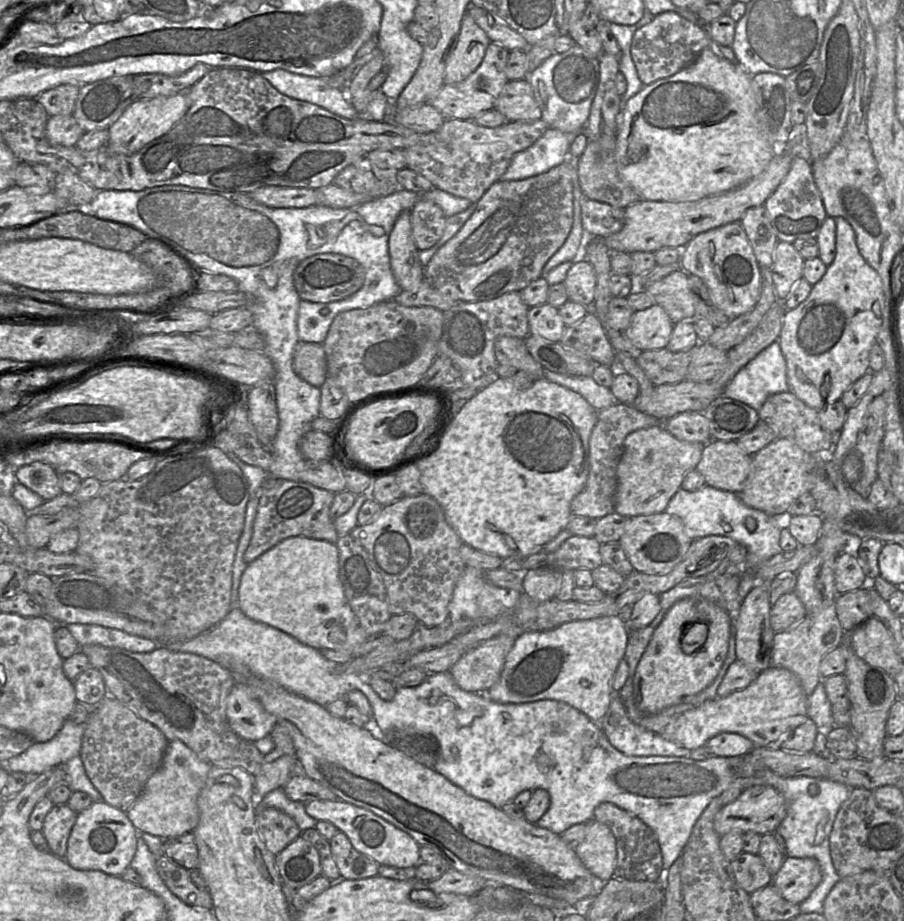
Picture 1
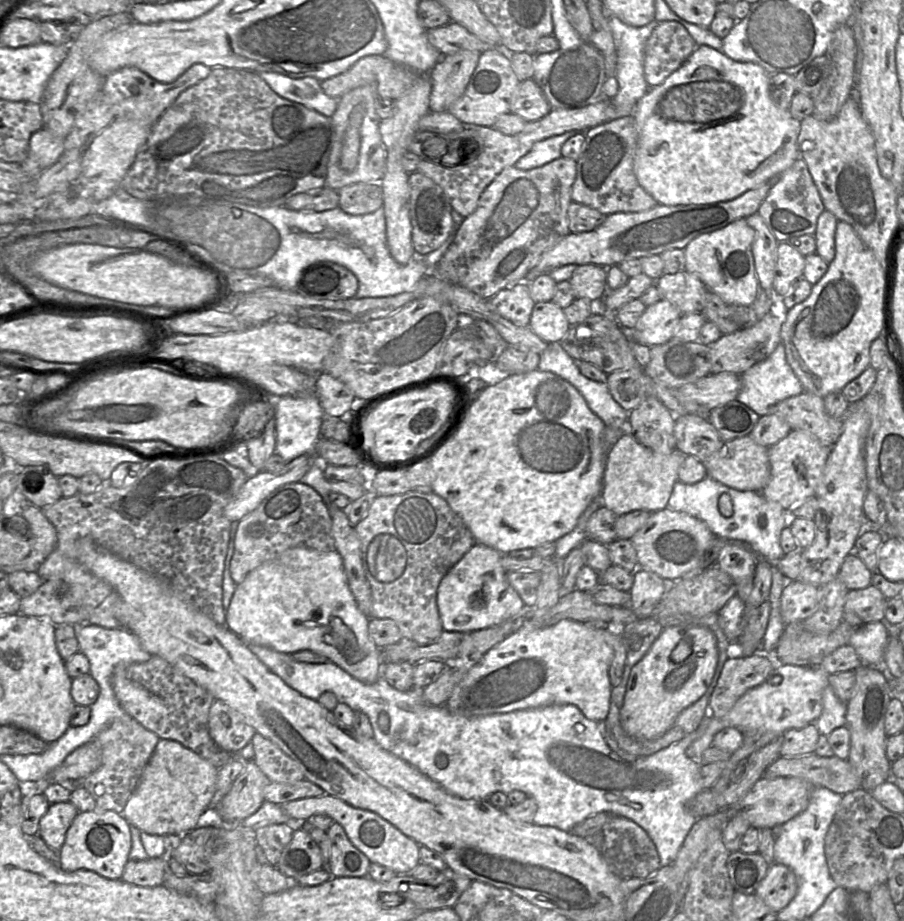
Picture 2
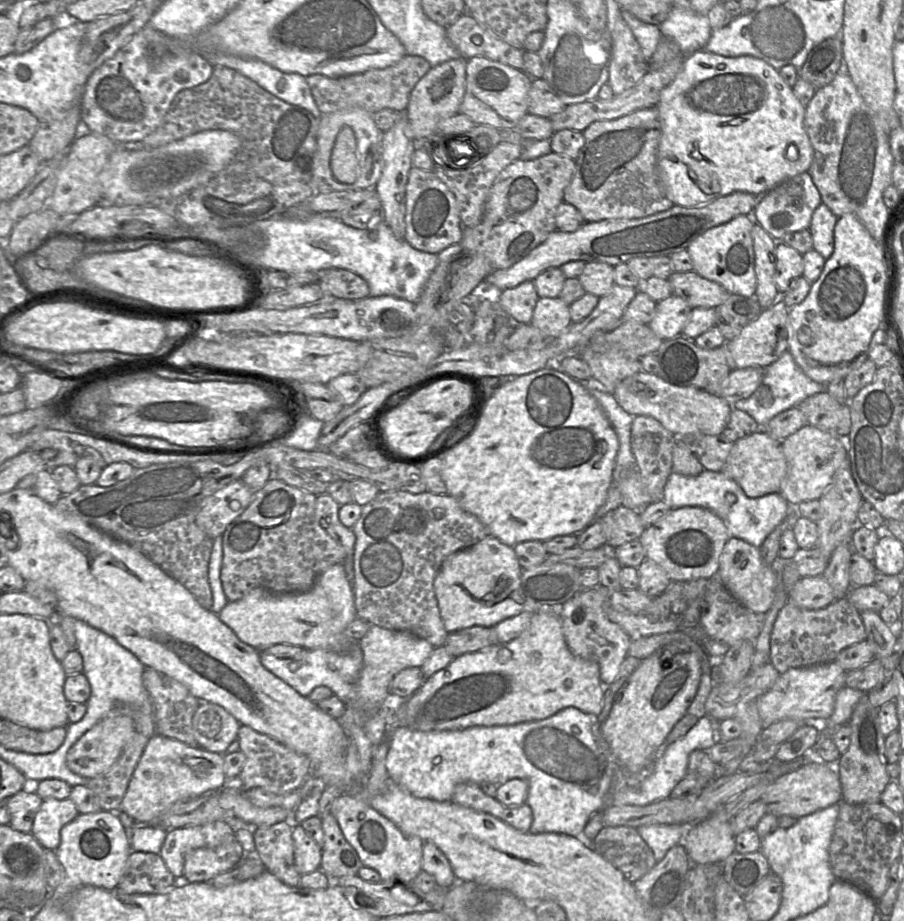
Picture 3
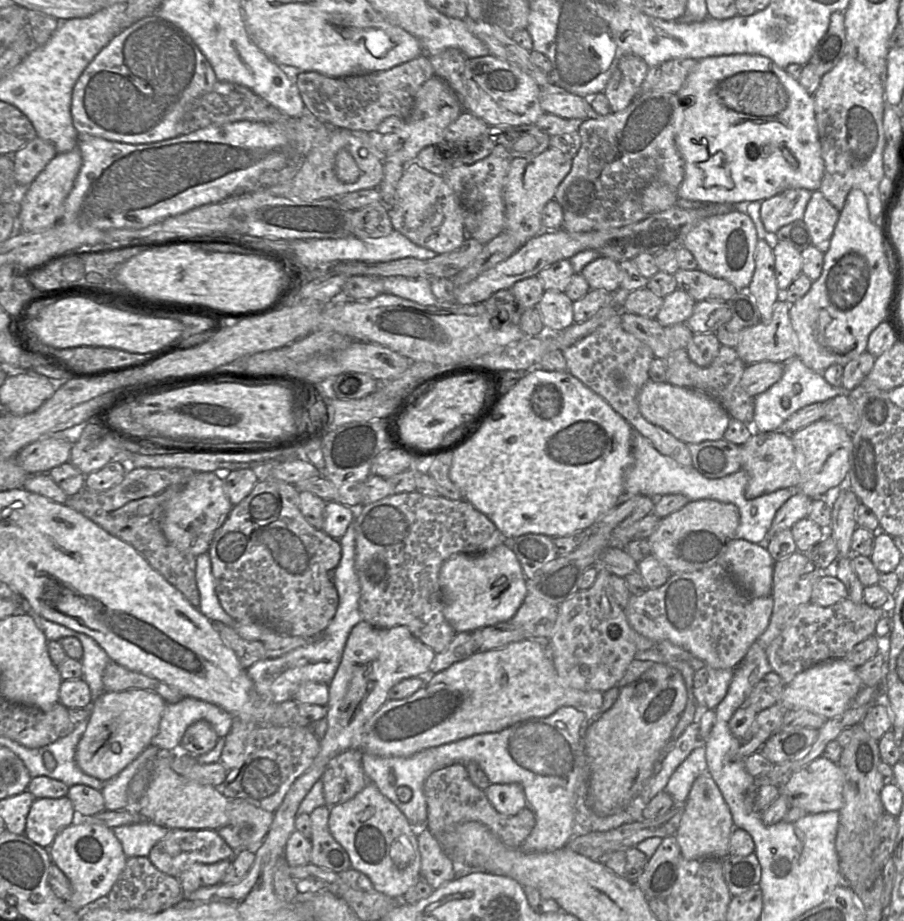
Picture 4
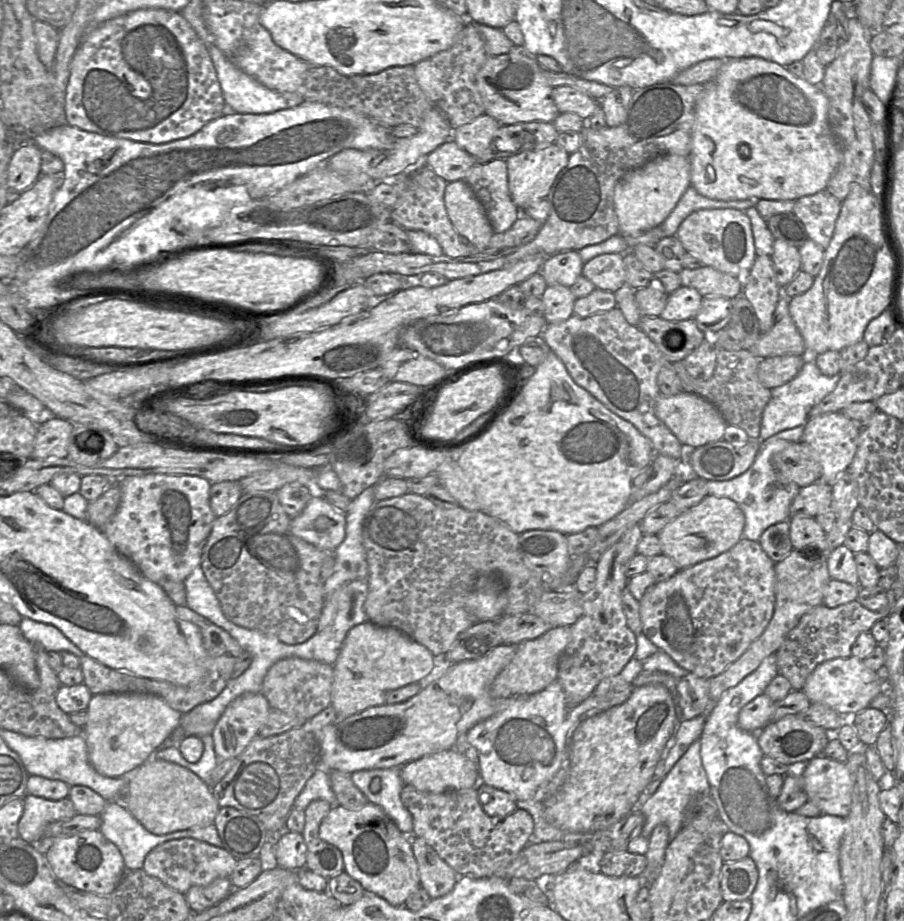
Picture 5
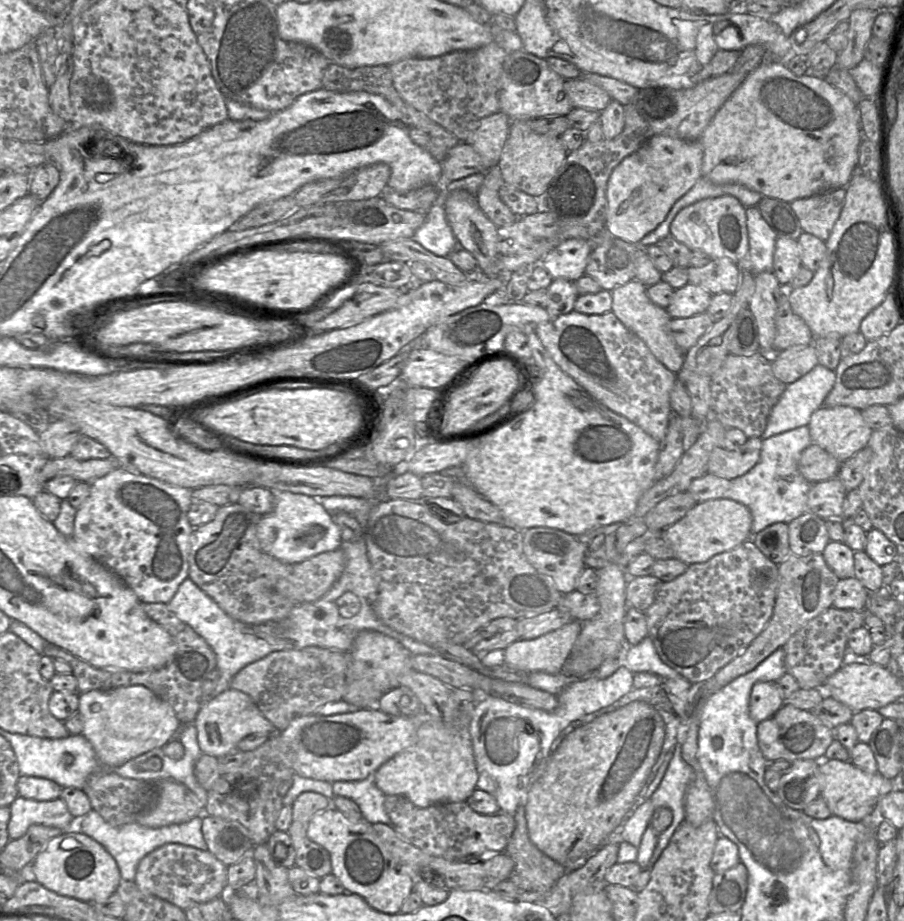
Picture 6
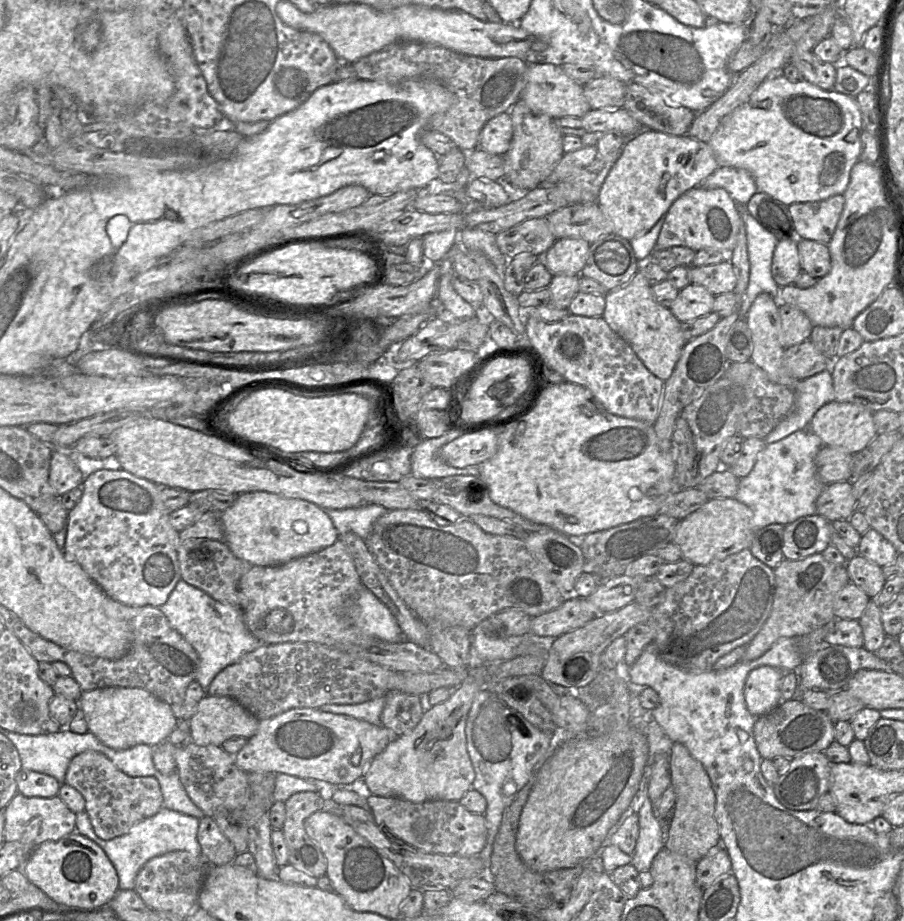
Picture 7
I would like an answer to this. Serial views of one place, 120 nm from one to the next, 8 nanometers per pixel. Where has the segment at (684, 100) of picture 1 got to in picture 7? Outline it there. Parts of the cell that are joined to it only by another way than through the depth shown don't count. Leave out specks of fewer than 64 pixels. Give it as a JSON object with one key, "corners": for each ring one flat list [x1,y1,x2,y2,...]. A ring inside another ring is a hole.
{"corners":[[780,74,773,78,767,78,764,80,745,103,741,104,725,116,710,138,708,145,714,153,718,166,745,169,753,177,758,191,764,192,789,206,792,203,797,202,822,201,845,192,850,181,852,167,860,160,861,132,861,112,854,97,836,92,834,90,823,90,803,79,798,82,791,82]]}

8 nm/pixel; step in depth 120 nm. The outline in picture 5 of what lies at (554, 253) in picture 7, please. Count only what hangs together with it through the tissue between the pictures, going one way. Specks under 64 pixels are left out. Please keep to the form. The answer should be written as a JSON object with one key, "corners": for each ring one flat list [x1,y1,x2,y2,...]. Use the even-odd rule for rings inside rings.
{"corners":[[566,250,547,257,540,270,548,286,571,287,582,275,584,262,578,251]]}

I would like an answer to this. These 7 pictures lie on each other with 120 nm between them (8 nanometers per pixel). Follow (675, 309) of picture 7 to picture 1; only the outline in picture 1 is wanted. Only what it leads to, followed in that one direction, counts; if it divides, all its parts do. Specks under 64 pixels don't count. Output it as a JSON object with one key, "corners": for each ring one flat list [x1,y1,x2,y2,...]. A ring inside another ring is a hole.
{"corners":[[658,304,634,312,631,322,623,332,642,352,667,348,674,324]]}

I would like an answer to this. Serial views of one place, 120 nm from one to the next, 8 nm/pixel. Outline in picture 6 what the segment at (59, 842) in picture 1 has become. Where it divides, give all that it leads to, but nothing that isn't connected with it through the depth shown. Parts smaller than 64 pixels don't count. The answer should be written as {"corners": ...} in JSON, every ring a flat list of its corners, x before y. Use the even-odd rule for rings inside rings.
{"corners":[[18,796,9,806,7,830,10,840,21,838,32,825,65,829,74,825,74,817,64,800,36,801]]}

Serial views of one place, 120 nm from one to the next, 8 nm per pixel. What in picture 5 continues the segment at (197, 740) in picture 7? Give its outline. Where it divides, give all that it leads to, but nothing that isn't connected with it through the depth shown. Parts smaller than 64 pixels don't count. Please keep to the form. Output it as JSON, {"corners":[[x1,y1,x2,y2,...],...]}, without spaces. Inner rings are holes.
{"corners":[[244,693,235,698,212,731,218,759,238,758,258,735,269,713,268,700,261,693]]}

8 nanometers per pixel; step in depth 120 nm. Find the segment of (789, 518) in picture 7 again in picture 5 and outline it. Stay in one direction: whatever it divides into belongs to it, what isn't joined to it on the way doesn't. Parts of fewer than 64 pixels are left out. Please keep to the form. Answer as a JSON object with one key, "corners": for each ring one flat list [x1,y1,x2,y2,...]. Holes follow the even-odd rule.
{"corners":[[804,425,779,432,760,442,760,450,752,466,743,474,727,481,706,481,708,495,727,497,738,504,745,516,742,537,758,541,762,533,770,526,788,521,790,506,800,491,794,482,780,476,772,465,774,454,783,450,790,443,801,442]]}

